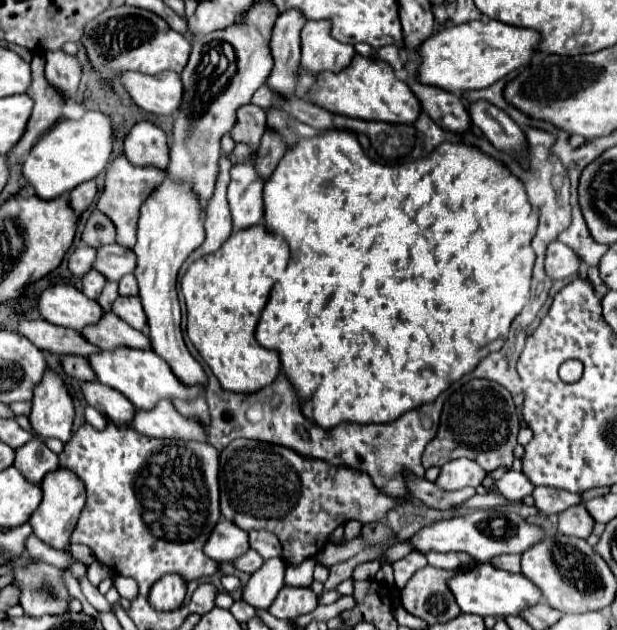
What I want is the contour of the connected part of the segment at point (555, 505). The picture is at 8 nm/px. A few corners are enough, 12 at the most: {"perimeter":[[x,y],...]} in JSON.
{"perimeter":[[549,486],[535,488],[531,496],[543,514],[581,502],[581,494],[565,494]]}

